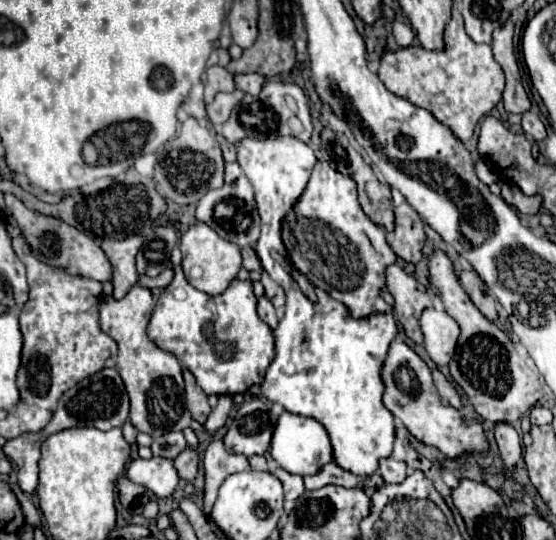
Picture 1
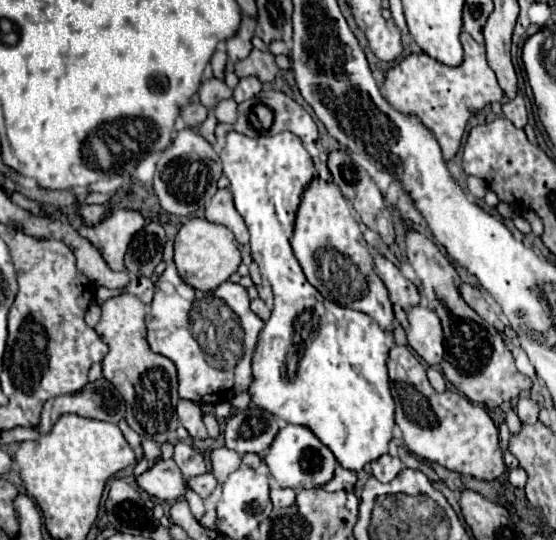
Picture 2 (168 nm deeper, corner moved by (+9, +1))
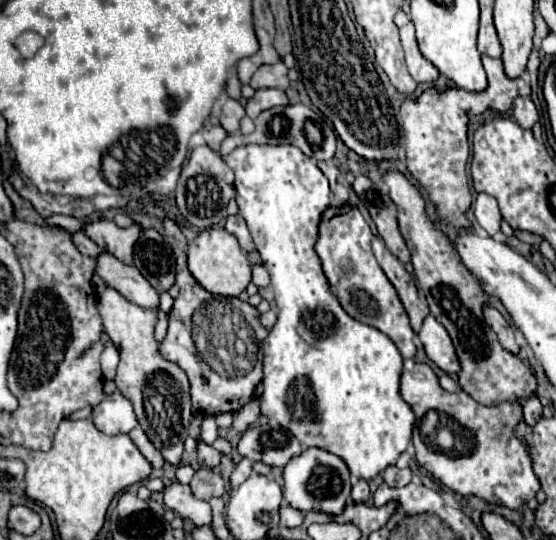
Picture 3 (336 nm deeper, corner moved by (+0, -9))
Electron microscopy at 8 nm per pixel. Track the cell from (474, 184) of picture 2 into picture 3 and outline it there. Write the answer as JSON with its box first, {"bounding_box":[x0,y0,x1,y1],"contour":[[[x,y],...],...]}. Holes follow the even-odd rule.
{"bounding_box":[473,194,501,236],"contour":[[[479,194],[473,206],[473,212],[475,212],[477,222],[489,236],[495,236],[501,230],[501,212],[493,196]]]}

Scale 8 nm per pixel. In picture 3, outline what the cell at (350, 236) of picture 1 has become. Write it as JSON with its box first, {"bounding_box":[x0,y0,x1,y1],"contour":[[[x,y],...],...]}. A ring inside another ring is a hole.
{"bounding_box":[315,208,417,358],"contour":[[[357,208],[349,212],[327,210],[325,216],[321,218],[319,240],[315,250],[323,262],[323,272],[331,284],[331,290],[337,294],[343,310],[347,310],[347,314],[351,314],[355,320],[387,334],[395,342],[403,358],[413,358],[417,352],[413,344],[415,332],[409,326],[409,316],[399,296],[395,294],[395,288],[391,286],[391,282],[387,282],[387,276],[375,262],[371,240],[373,240],[371,228]]]}

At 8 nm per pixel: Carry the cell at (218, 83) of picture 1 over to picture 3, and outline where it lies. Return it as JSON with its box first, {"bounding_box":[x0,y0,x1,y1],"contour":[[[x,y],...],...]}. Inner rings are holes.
{"bounding_box":[221,98,245,132],"contour":[[[229,98],[225,104],[223,104],[223,114],[221,114],[221,126],[227,130],[227,132],[237,132],[239,130],[239,122],[241,118],[245,116],[245,108]]]}

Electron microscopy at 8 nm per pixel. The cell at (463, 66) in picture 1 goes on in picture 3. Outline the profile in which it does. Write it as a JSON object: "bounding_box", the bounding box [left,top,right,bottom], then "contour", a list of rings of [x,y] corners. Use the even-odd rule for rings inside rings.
{"bounding_box":[397,56,531,224],"contour":[[[483,56],[483,66],[489,78],[487,90],[483,94],[467,94],[465,90],[451,88],[447,92],[425,90],[417,100],[405,100],[397,116],[400,126],[401,143],[405,148],[407,170],[415,180],[429,192],[429,198],[437,206],[437,212],[447,224],[457,222],[471,206],[471,192],[467,184],[465,164],[469,156],[467,142],[467,122],[471,114],[481,114],[485,110],[499,110],[501,114],[513,106],[513,94],[531,94],[531,84],[525,76],[507,78],[503,62]]]}

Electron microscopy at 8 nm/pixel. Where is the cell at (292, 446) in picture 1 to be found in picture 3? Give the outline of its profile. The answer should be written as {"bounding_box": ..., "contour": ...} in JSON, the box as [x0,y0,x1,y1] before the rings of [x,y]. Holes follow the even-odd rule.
{"bounding_box":[283,448,351,516],"contour":[[[307,448],[299,458],[293,458],[283,468],[283,478],[283,498],[301,512],[323,512],[337,516],[343,512],[345,502],[351,496],[347,464],[339,456],[319,448]]]}

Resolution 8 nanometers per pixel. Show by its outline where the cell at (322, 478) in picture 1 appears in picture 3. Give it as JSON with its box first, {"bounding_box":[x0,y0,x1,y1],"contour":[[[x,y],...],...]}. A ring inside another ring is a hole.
{"bounding_box":[351,480,369,502],"contour":[[[359,480],[359,482],[353,486],[351,496],[353,496],[355,502],[367,502],[367,498],[369,498],[369,482]]]}

